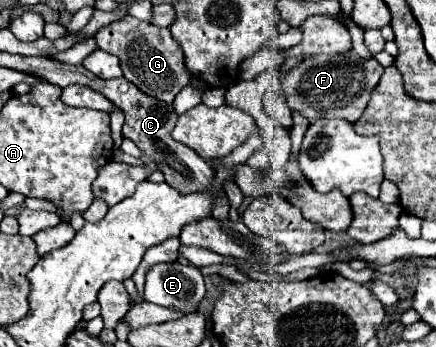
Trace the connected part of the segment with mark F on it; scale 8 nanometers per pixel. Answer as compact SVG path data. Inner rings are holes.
M353 49L335 55L309 55L303 57L301 63L287 75L283 75L281 95L285 97L289 109L301 113L309 123L315 123L317 119L345 119L355 123L363 115L381 73L383 67L373 57L363 59Z

